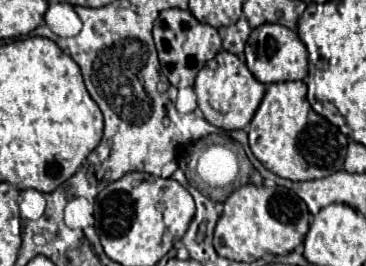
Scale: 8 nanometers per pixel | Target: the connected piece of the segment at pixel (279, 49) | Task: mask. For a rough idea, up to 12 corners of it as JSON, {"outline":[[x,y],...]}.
{"outline":[[284,25],[250,33],[244,55],[264,85],[308,75],[308,51]]}

